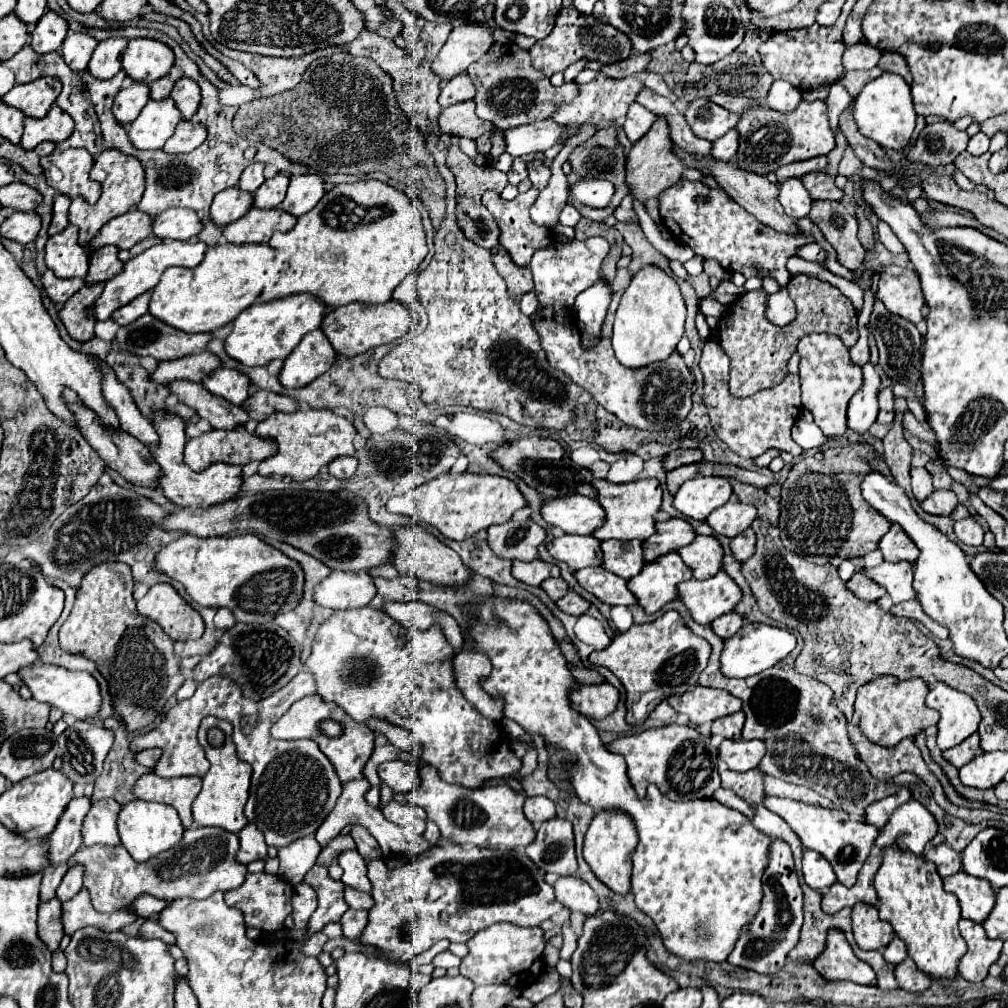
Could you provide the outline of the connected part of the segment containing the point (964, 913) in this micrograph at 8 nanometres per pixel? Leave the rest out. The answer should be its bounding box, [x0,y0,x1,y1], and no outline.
[943,872,995,922]

